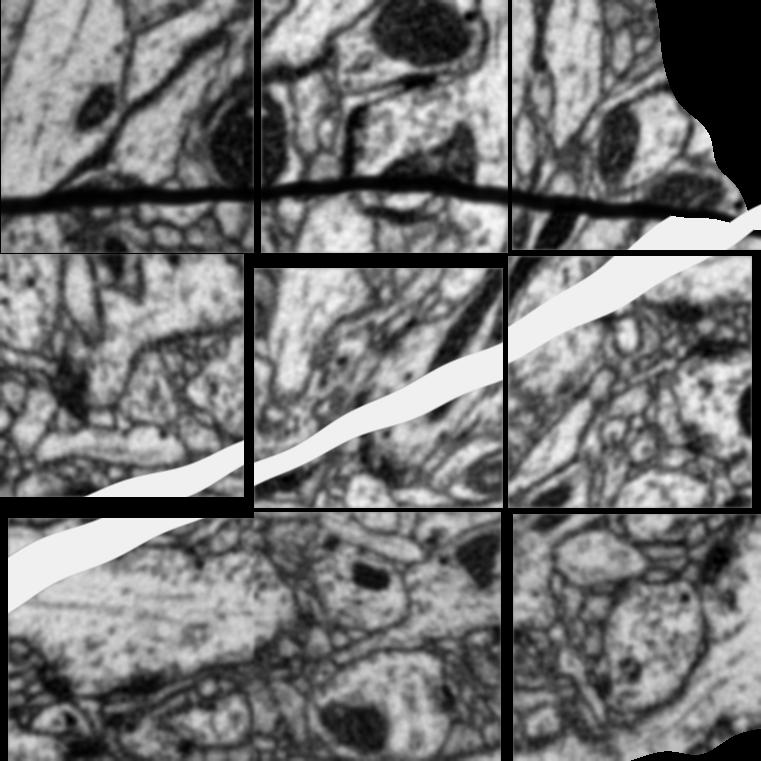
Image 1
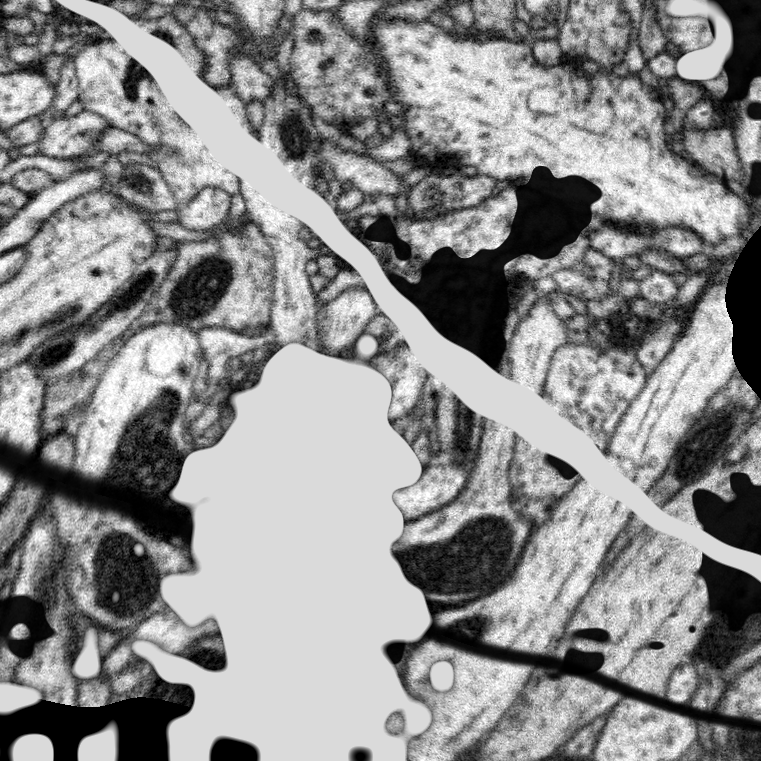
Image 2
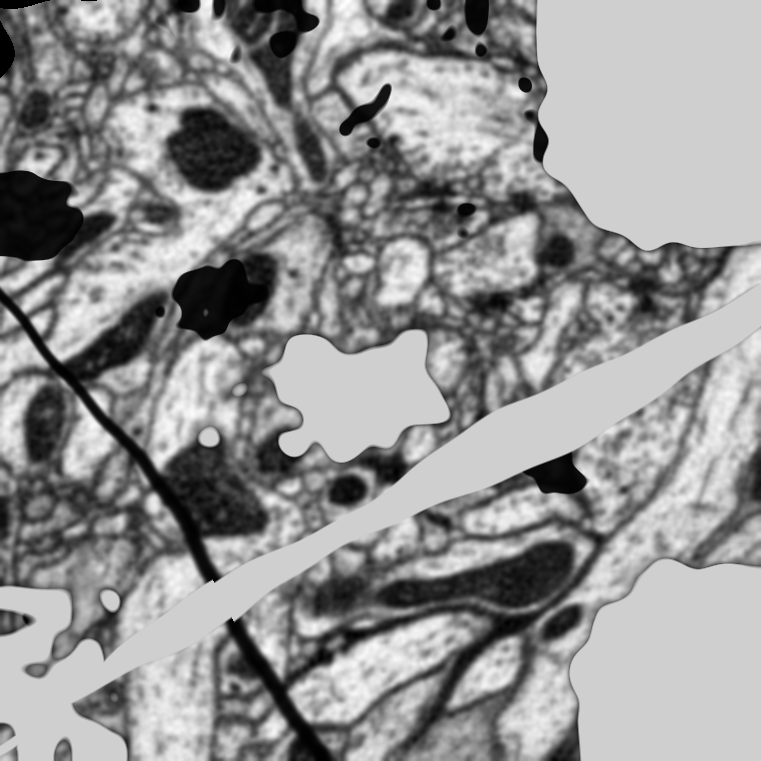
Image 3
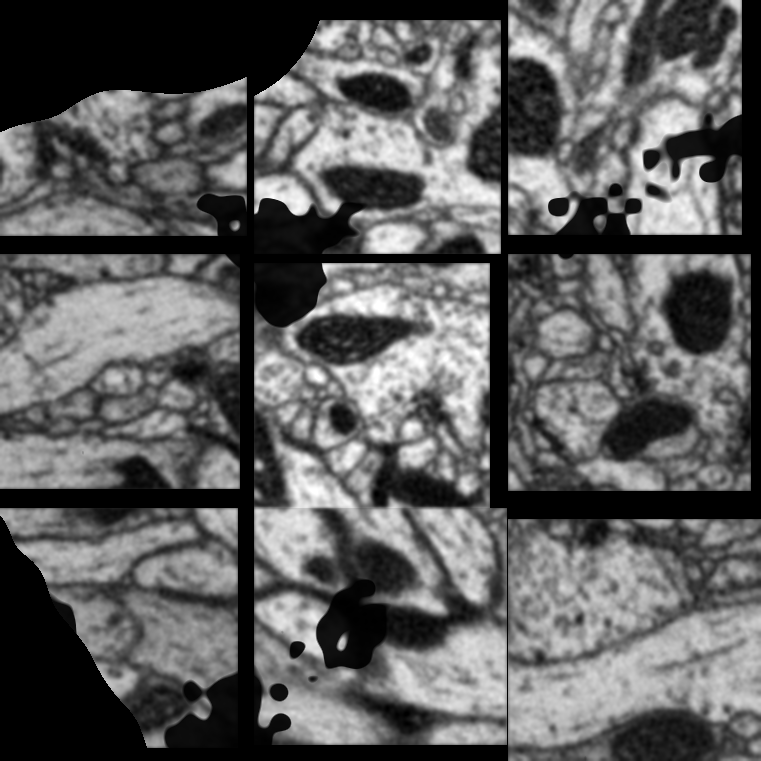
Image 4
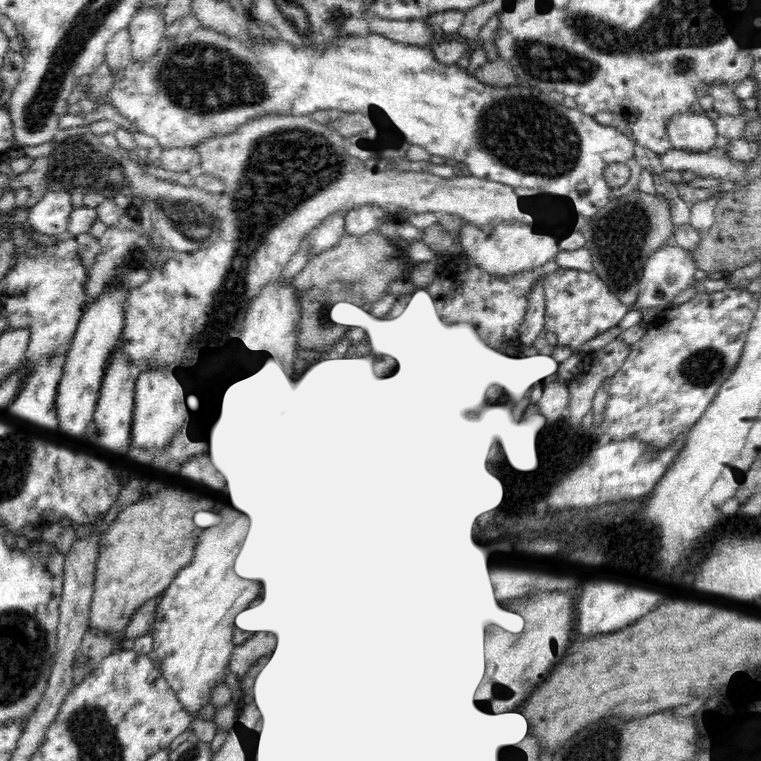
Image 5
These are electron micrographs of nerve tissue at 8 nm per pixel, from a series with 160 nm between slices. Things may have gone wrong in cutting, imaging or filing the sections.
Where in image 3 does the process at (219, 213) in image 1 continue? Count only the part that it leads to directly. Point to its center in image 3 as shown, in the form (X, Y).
(421, 442)

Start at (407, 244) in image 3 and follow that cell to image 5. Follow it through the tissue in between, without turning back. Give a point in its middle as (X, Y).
(501, 251)

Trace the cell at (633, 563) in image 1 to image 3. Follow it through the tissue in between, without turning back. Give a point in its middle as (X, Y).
(115, 302)

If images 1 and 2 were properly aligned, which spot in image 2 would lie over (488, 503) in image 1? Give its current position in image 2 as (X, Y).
(160, 173)

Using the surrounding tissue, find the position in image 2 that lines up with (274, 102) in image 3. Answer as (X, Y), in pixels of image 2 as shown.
(252, 31)

